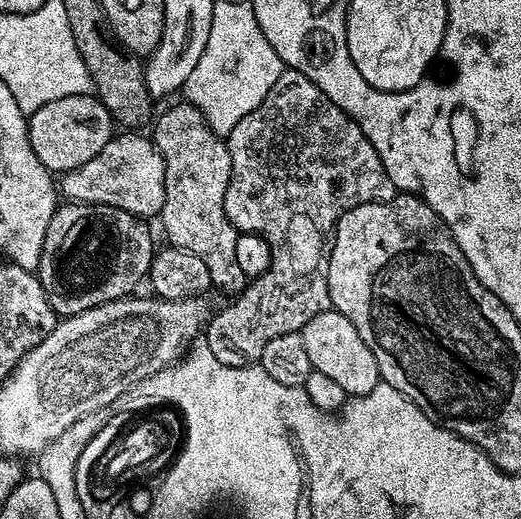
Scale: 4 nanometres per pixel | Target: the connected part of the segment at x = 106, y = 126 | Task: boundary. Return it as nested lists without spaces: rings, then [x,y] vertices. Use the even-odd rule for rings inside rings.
[[[70,94],[45,104],[36,114],[30,115],[29,129],[33,150],[47,170],[66,172],[89,164],[101,148],[113,137],[113,115],[104,102],[91,94]]]

